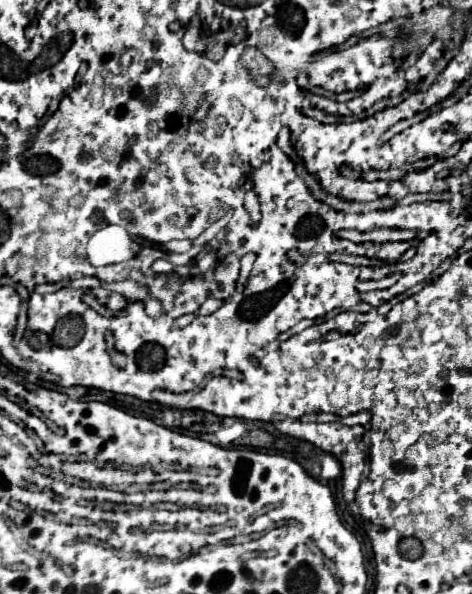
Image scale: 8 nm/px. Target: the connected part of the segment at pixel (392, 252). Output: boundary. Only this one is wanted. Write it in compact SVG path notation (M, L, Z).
M406 241L383 243L380 245L380 248L377 252L377 258L382 261L394 262L411 246L412 244Z

